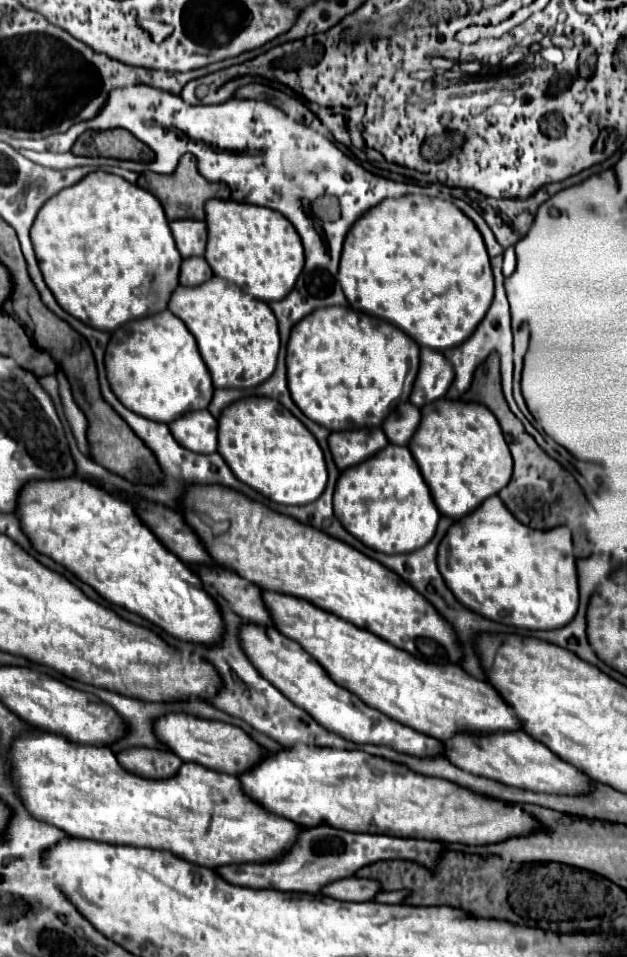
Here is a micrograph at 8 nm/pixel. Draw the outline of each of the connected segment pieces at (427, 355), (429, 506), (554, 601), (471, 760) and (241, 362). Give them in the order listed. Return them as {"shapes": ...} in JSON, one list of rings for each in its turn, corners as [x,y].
{"shapes":[[[[421,349],[421,367],[409,401],[415,407],[425,407],[427,403],[441,399],[451,387],[453,375],[453,367],[443,353]]],[[[391,443],[371,459],[359,463],[359,467],[349,467],[347,471],[341,473],[335,485],[333,507],[335,507],[337,519],[343,523],[343,527],[347,527],[351,535],[355,535],[363,545],[387,555],[411,553],[425,547],[433,539],[437,521],[441,517],[411,451],[407,447],[399,447]]],[[[497,495],[449,527],[439,545],[437,563],[453,595],[491,621],[539,631],[559,629],[577,615],[579,583],[571,531],[567,527],[549,531],[523,527]]],[[[513,731],[511,735],[491,735],[491,739],[455,739],[455,743],[445,743],[445,747],[451,751],[451,763],[455,767],[509,787],[567,797],[589,797],[595,791],[595,781],[591,777],[559,759],[543,743],[537,743],[523,731]]],[[[211,277],[199,287],[179,285],[171,297],[169,311],[177,315],[197,339],[199,353],[217,389],[249,389],[273,375],[279,353],[279,331],[277,319],[267,303],[253,299],[231,281]]]]}

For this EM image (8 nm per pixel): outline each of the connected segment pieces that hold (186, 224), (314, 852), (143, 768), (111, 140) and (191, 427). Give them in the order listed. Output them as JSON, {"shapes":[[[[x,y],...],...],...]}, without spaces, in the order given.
{"shapes":[[[[181,219],[171,223],[171,231],[177,243],[177,249],[183,259],[187,257],[203,257],[207,245],[207,227],[203,221]]],[[[327,823],[301,829],[291,849],[279,855],[273,861],[261,863],[239,863],[239,865],[223,865],[215,871],[223,875],[229,883],[239,883],[243,887],[255,889],[279,889],[279,891],[301,891],[301,893],[319,893],[319,889],[331,881],[351,877],[357,869],[385,861],[385,859],[409,859],[417,863],[435,863],[437,855],[443,851],[441,843],[427,841],[427,839],[413,839],[413,837],[393,837],[393,835],[369,835],[369,833],[351,833],[329,827]]],[[[131,747],[117,753],[121,767],[127,771],[135,771],[135,775],[147,775],[149,779],[161,779],[167,775],[175,775],[181,767],[181,759],[173,751],[149,749],[149,747]]],[[[125,129],[85,131],[75,141],[71,153],[87,155],[87,157],[131,159],[131,161],[139,161],[139,163],[151,163],[155,159],[155,153]]],[[[191,411],[169,423],[169,429],[185,449],[193,453],[217,451],[217,419],[209,411]]]]}

